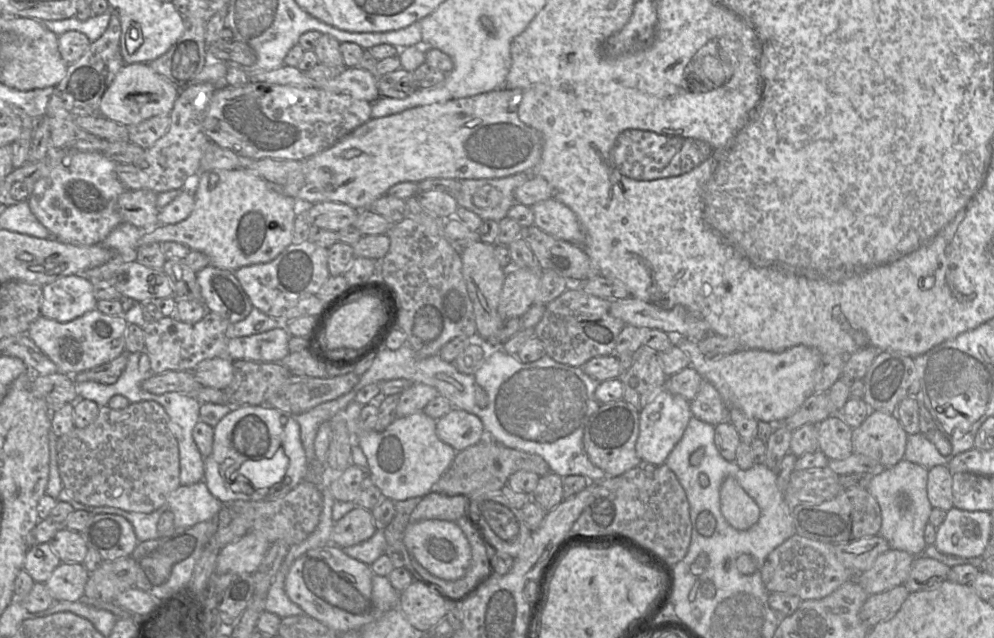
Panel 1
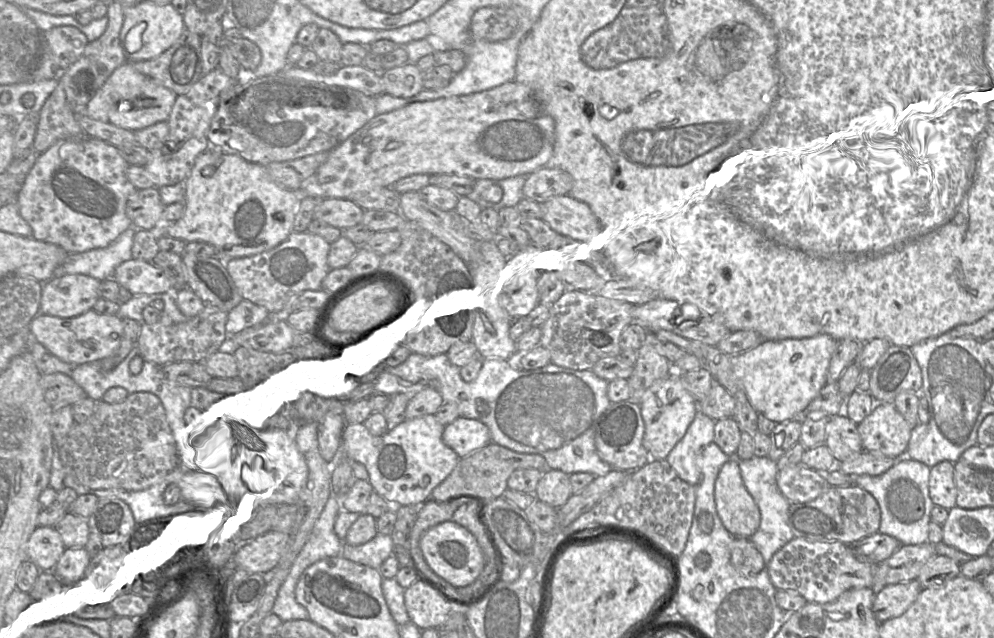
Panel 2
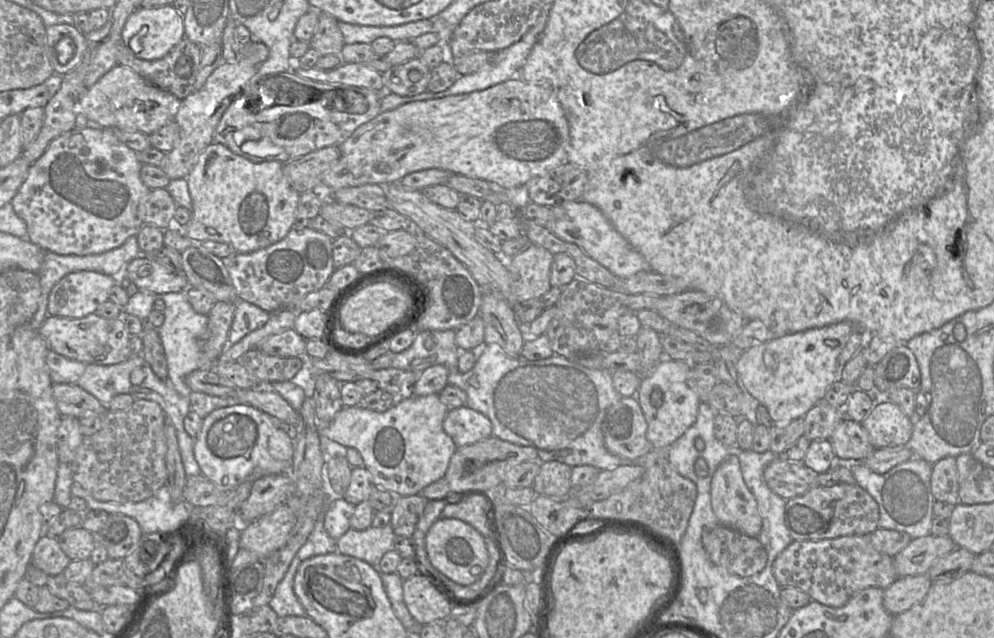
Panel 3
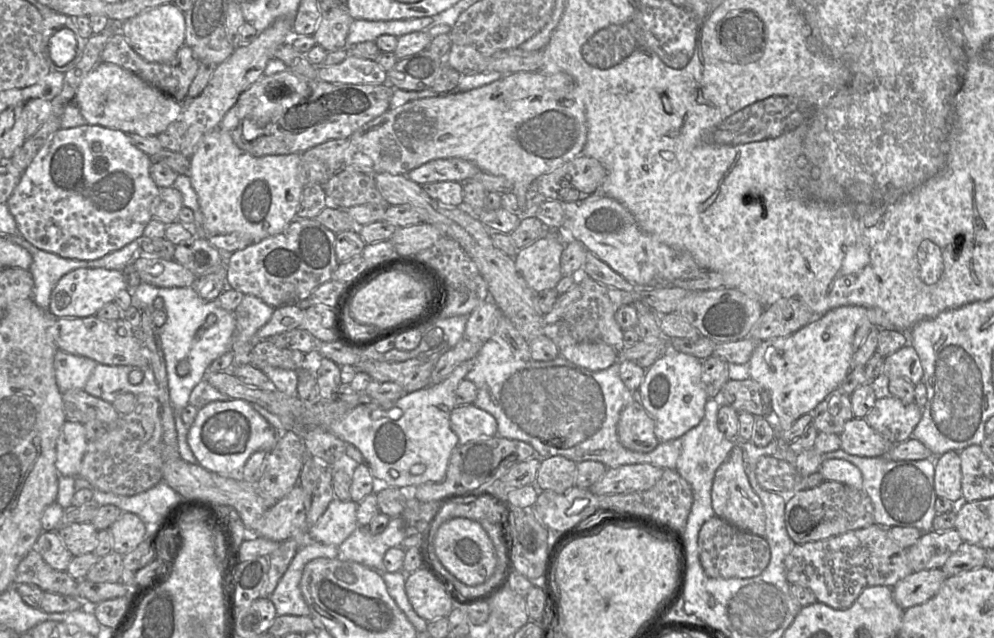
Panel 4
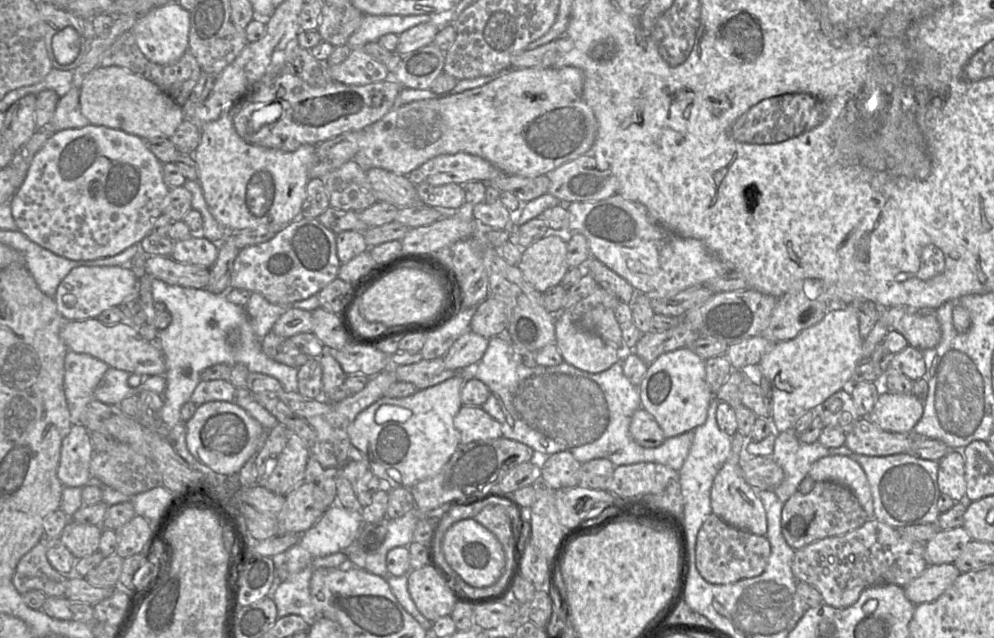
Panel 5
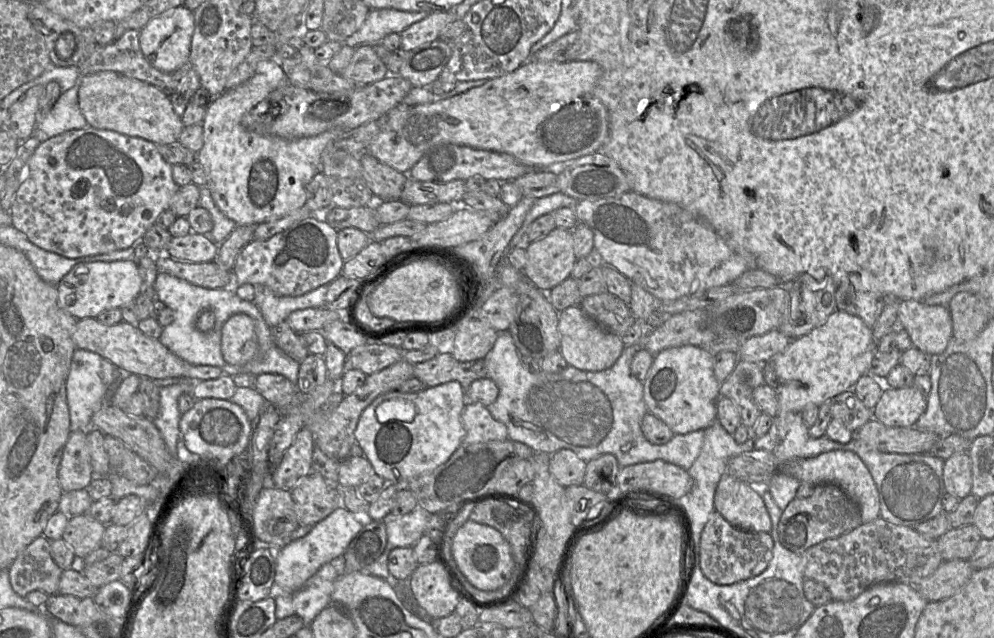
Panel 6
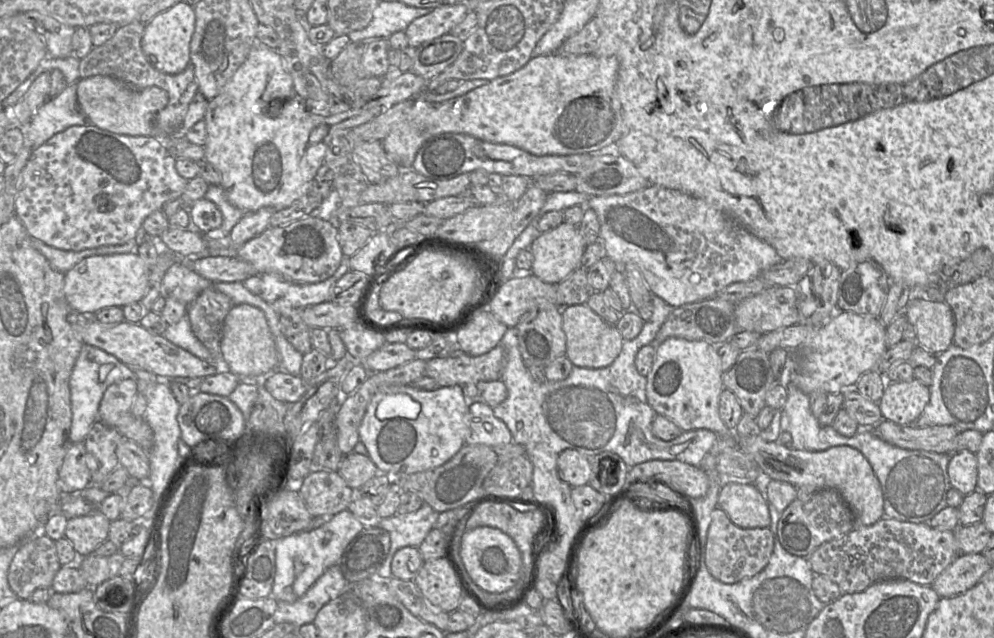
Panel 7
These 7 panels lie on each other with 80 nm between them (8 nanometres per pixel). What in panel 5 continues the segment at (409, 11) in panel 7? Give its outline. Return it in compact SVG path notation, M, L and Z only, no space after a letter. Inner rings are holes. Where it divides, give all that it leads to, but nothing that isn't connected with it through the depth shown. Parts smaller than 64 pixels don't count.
M433 14L422 15L364 15L360 26L349 37L347 44L352 48L363 47L375 42L385 34L402 32L431 20Z

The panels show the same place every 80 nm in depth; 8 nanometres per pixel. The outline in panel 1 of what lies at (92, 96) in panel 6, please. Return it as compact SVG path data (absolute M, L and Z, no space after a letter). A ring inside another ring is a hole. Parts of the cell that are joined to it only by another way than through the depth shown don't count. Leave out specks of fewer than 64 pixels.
M149 63L124 64L101 98L100 115L126 127L153 116L170 115L179 91L168 78L155 72Z

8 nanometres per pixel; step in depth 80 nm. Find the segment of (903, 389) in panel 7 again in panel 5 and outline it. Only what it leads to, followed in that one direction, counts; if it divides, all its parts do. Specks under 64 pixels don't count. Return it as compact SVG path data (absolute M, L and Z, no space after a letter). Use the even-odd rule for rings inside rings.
M885 392L878 396L867 418L883 430L911 433L921 419L924 403L911 394Z

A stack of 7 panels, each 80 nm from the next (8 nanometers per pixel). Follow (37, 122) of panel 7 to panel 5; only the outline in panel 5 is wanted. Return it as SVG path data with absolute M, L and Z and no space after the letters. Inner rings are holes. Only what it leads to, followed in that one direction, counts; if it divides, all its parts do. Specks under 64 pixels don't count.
M73 86L67 94L59 98L47 127L51 132L81 128L89 124L87 118L81 113L79 93L79 88Z

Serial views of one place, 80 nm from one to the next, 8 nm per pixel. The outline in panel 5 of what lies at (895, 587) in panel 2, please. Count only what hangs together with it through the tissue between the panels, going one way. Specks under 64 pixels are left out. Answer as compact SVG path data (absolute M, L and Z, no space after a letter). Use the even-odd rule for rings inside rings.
M953 563L928 566L920 576L903 587L905 595L916 606L932 602L941 596L960 574Z

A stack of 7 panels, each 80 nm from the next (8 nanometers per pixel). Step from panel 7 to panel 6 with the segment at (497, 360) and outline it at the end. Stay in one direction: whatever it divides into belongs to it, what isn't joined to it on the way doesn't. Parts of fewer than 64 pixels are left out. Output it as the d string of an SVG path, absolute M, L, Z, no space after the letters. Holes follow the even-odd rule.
M444 353L415 364L413 375L426 387L458 381L466 391L473 381L487 377L487 369L484 359L461 362L456 360L452 354Z

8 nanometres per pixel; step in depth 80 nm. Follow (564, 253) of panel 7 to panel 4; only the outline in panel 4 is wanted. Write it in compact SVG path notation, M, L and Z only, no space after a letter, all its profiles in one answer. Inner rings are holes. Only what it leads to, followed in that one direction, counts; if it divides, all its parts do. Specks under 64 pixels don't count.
M544 237L518 250L513 258L515 268L533 292L555 289L562 278L564 247L555 237Z

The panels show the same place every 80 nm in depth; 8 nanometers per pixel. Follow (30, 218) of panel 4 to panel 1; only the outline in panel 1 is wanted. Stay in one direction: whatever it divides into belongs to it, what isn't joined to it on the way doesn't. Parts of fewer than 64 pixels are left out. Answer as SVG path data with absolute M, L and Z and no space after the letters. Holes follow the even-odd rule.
M75 148L52 149L42 159L48 166L47 175L34 185L28 205L37 220L59 241L73 245L101 244L122 218L118 208L118 198L126 191L116 174L116 166L99 152L80 151Z

